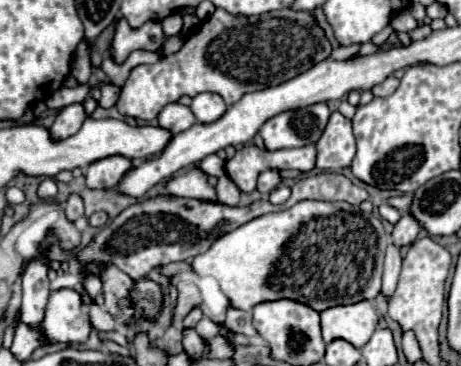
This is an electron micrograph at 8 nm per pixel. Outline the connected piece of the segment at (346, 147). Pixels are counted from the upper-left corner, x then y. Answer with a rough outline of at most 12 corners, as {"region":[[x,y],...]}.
{"region":[[339,112],[317,142],[317,168],[351,166],[355,136]]}

